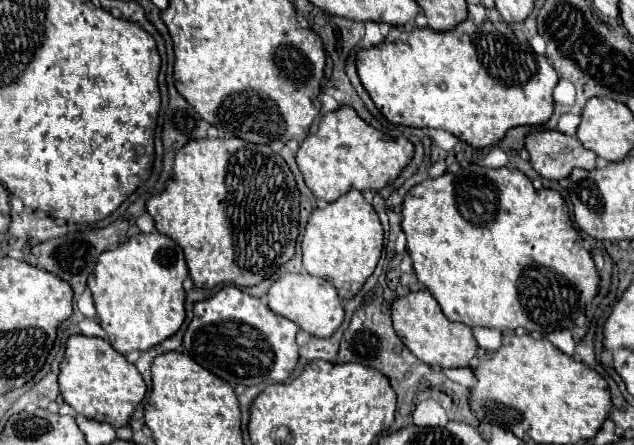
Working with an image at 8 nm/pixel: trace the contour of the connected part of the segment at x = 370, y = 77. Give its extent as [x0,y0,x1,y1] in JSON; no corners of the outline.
[356,18,558,148]

